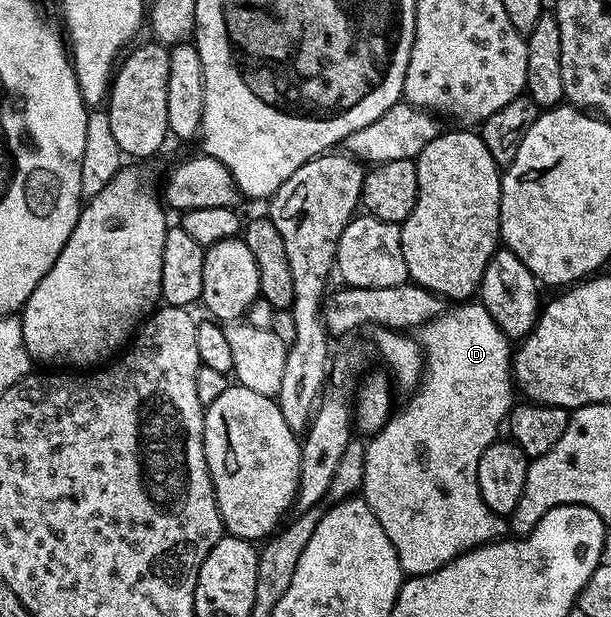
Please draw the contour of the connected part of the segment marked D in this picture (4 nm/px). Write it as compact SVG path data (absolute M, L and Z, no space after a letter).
M461 302L450 307L421 327L415 339L425 355L421 383L408 397L409 405L401 413L390 415L389 421L372 433L365 445L361 483L364 502L387 532L406 577L439 570L456 556L483 544L492 544L506 535L506 517L495 515L487 502L483 502L479 490L479 458L498 439L497 431L500 428L502 431L515 404L511 341L479 302Z

